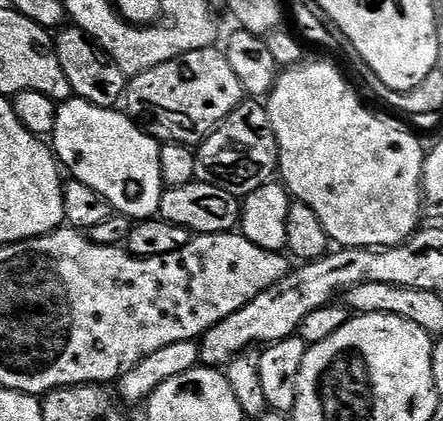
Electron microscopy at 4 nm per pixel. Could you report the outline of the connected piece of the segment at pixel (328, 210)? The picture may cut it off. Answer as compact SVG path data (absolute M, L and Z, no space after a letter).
M305 61L298 66L289 66L277 77L276 87L272 93L267 95L266 105L270 124L274 128L276 146L280 150L280 161L278 163L278 174L283 185L288 187L289 194L293 199L306 208L314 208L318 212L318 220L322 220L322 228L326 228L329 239L337 247L347 248L349 246L363 246L365 248L387 248L398 246L416 233L421 225L422 218L422 183L424 181L424 159L426 157L425 147L420 147L420 142L404 126L399 126L392 118L383 118L380 114L375 114L372 110L367 110L360 103L358 95L352 91L352 86L340 75L340 70L336 66L331 66L328 62Z

